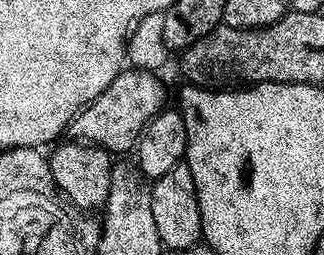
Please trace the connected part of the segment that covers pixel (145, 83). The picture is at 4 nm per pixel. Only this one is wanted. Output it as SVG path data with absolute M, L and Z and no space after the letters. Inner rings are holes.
M123 69L88 106L82 108L71 121L68 131L75 140L85 141L111 153L135 150L138 136L167 106L166 87L153 71Z

